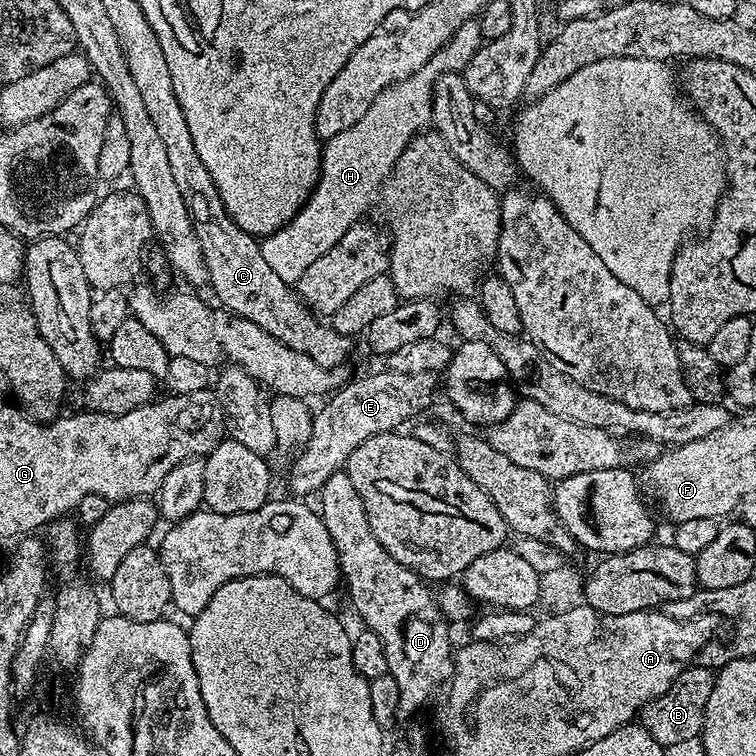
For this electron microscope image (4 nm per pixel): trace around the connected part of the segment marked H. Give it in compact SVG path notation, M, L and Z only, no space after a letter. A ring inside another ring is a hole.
M472 22L464 24L443 48L437 50L434 58L422 66L422 70L382 90L382 94L374 98L370 110L366 110L366 114L362 114L362 118L354 122L350 130L342 130L334 138L323 141L320 179L316 182L315 190L290 223L259 241L267 265L279 279L287 282L300 280L306 266L322 258L322 254L337 244L350 226L358 223L363 217L360 215L371 206L372 199L375 196L377 199L384 181L394 170L408 143L431 125L432 88L436 85L436 79L443 72L460 72L461 62L474 55L477 47L477 25Z

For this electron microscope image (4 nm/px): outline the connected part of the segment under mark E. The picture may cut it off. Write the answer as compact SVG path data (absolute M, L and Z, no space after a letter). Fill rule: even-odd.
M381 370L381 372L372 372L369 376L360 376L357 380L352 380L345 388L343 386L337 387L323 401L325 404L320 409L315 409L308 443L303 445L302 451L299 453L301 456L293 462L292 473L288 476L288 484L292 487L291 495L296 498L308 498L311 492L312 495L319 493L326 478L341 471L347 465L350 454L354 454L354 450L358 450L358 446L362 446L362 442L366 442L366 438L374 438L374 434L397 431L401 426L404 426L400 424L406 423L411 416L426 411L436 396L436 380L438 380L438 376L434 372L398 374Z

